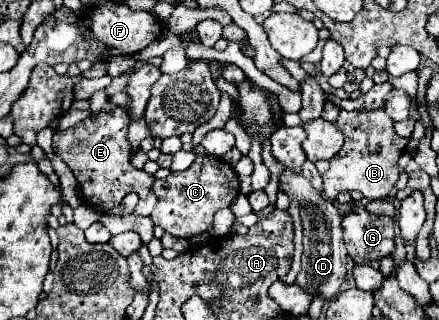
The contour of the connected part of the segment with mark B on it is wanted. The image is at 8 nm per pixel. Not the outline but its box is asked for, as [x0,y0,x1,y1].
[322,108,408,200]

